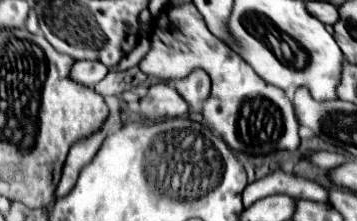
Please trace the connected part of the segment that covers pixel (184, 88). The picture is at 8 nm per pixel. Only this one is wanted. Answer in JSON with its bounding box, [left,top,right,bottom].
[171,70,209,112]

